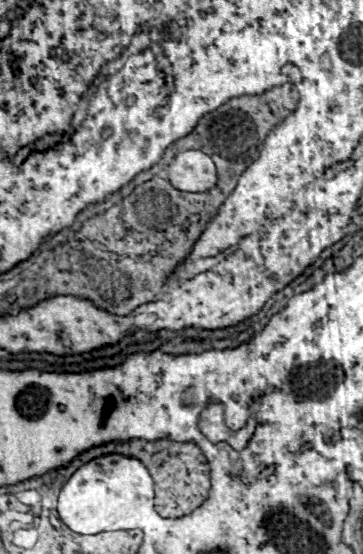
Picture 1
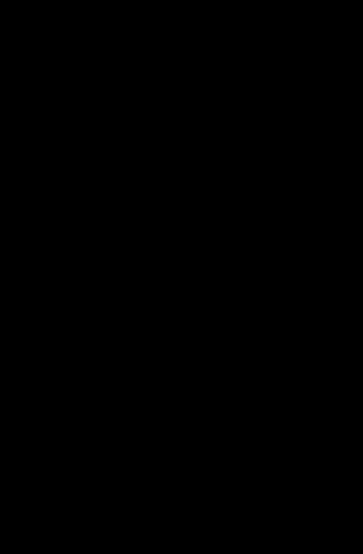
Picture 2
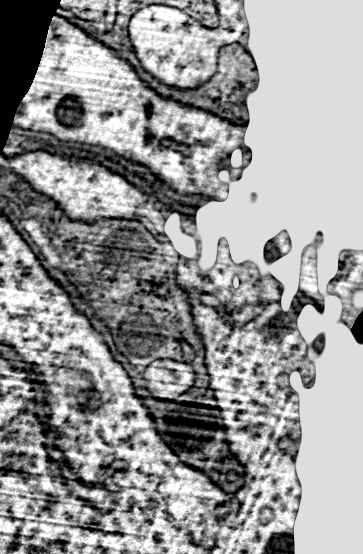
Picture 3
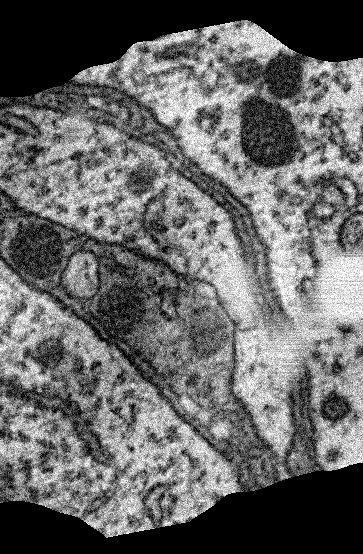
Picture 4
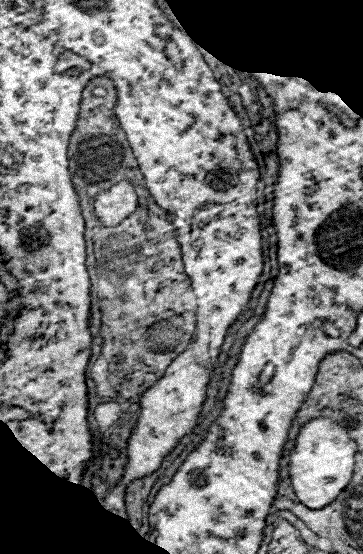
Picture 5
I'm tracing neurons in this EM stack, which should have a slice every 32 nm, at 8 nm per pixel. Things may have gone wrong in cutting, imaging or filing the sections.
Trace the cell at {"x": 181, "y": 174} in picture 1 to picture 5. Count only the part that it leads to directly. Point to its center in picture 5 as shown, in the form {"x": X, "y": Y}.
{"x": 121, "y": 200}

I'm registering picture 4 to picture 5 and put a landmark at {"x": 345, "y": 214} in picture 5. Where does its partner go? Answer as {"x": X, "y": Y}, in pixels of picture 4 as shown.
{"x": 254, "y": 117}

